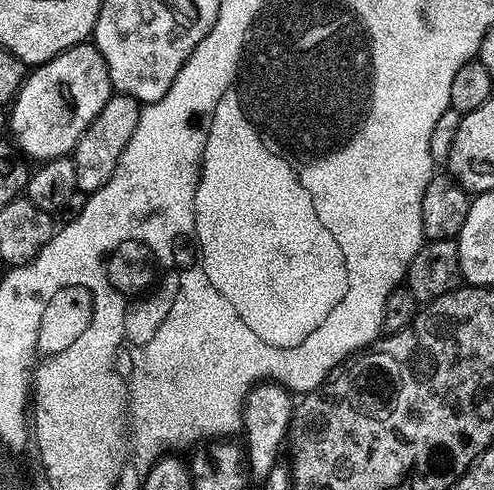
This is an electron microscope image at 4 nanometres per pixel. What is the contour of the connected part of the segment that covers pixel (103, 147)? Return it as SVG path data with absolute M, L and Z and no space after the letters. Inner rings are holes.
M111 93L104 108L100 108L92 124L88 124L88 128L82 133L72 151L76 168L76 184L83 193L94 194L100 188L104 188L104 184L108 184L108 180L116 172L116 164L124 148L128 148L128 140L132 140L132 132L136 132L136 124L141 115L142 106L132 96Z

